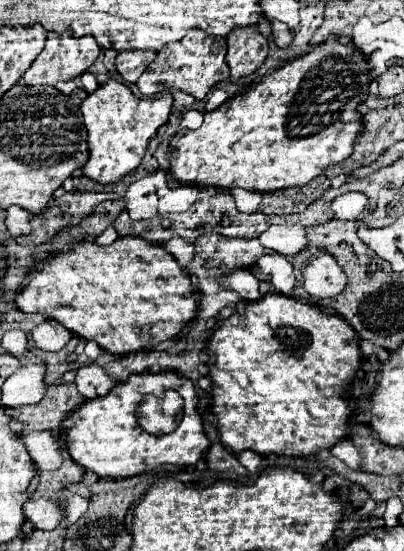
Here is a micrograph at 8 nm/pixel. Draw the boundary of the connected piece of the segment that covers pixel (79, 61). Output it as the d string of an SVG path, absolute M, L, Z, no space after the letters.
M48 32L46 36L46 46L38 54L38 58L32 62L32 68L24 74L24 84L34 86L34 84L46 84L46 86L56 86L58 82L72 80L80 74L84 74L90 64L98 58L100 46L96 44L94 38L84 36L84 38L74 38L68 34L58 34L58 32Z

